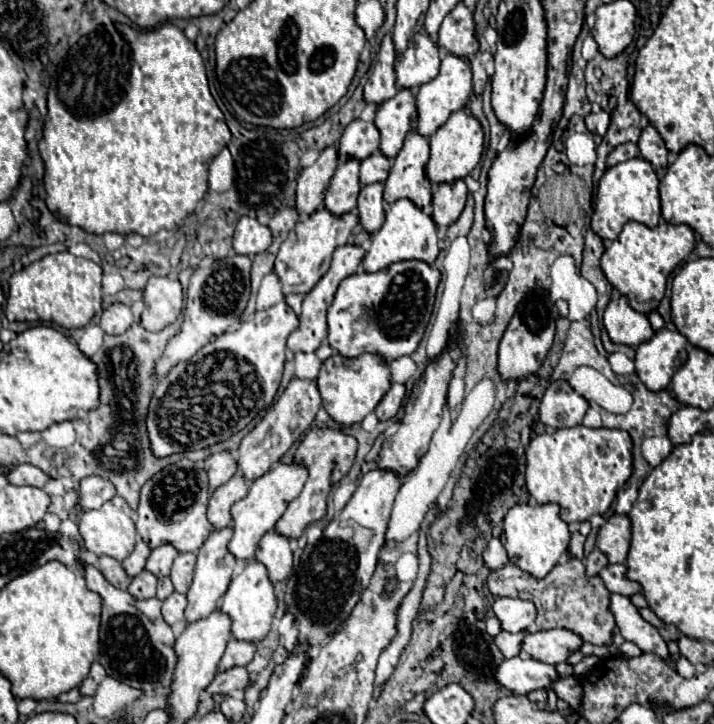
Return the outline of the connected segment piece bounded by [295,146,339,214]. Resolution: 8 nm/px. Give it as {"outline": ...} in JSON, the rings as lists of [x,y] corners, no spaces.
{"outline":[[[329,146],[319,154],[313,166],[301,170],[297,180],[297,202],[295,202],[299,214],[311,214],[323,204],[327,186],[337,168],[337,160],[339,160],[337,150]]]}

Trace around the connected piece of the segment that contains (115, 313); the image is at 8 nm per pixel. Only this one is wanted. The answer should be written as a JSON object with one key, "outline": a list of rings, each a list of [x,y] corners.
{"outline":[[[121,302],[107,306],[101,314],[101,328],[107,334],[123,334],[131,324],[133,324],[133,314],[131,314],[129,306],[125,306]]]}

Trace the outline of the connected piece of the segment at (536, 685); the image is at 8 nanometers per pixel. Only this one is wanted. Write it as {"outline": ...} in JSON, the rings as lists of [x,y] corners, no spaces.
{"outline":[[[521,654],[505,660],[497,670],[495,678],[501,686],[509,688],[513,694],[527,694],[531,690],[549,688],[549,684],[559,680],[557,668],[535,660],[529,654]]]}

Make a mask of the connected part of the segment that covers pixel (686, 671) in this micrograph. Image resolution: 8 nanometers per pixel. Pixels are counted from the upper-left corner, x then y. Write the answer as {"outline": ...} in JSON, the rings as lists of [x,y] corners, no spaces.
{"outline":[[[683,656],[677,660],[675,666],[677,666],[677,672],[679,672],[683,678],[691,678],[691,676],[695,676],[695,672],[697,672],[697,668],[695,668],[687,658],[683,658]]]}

